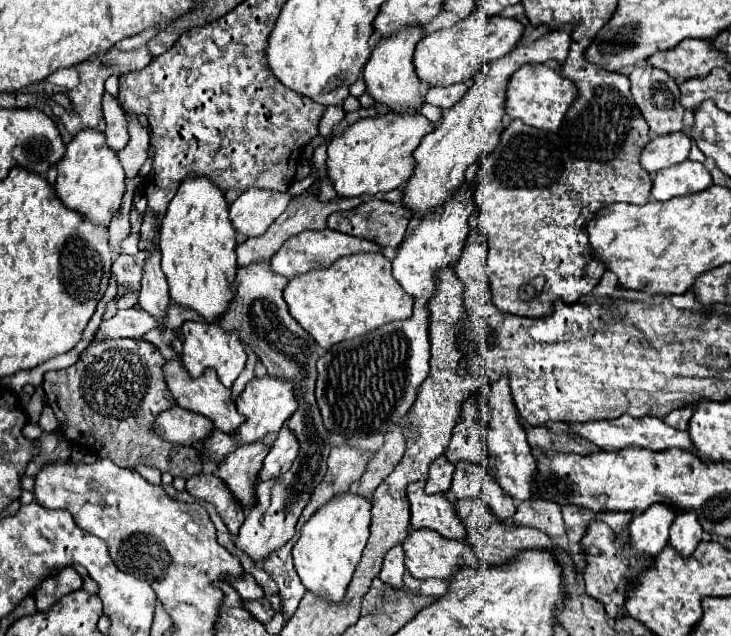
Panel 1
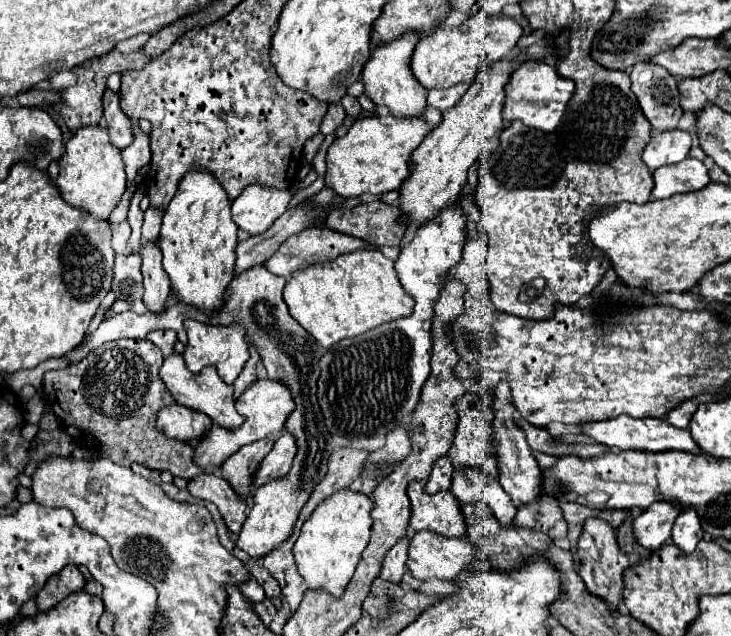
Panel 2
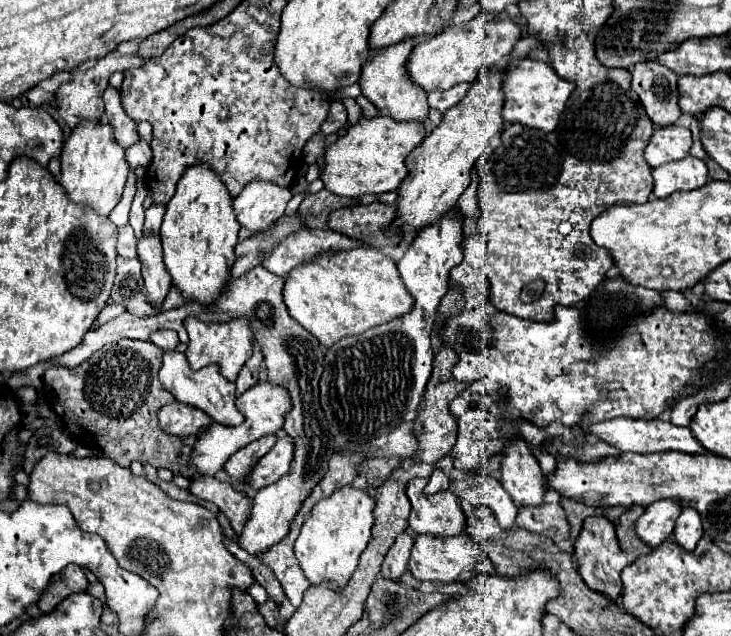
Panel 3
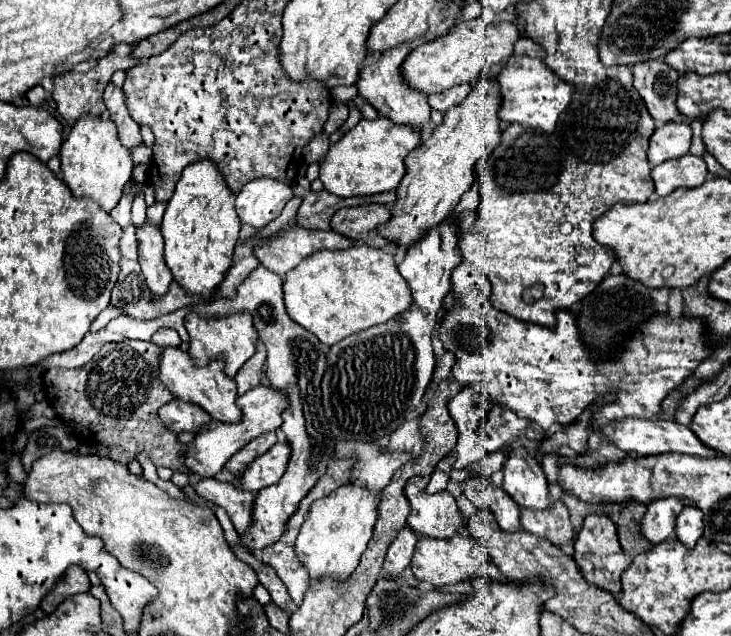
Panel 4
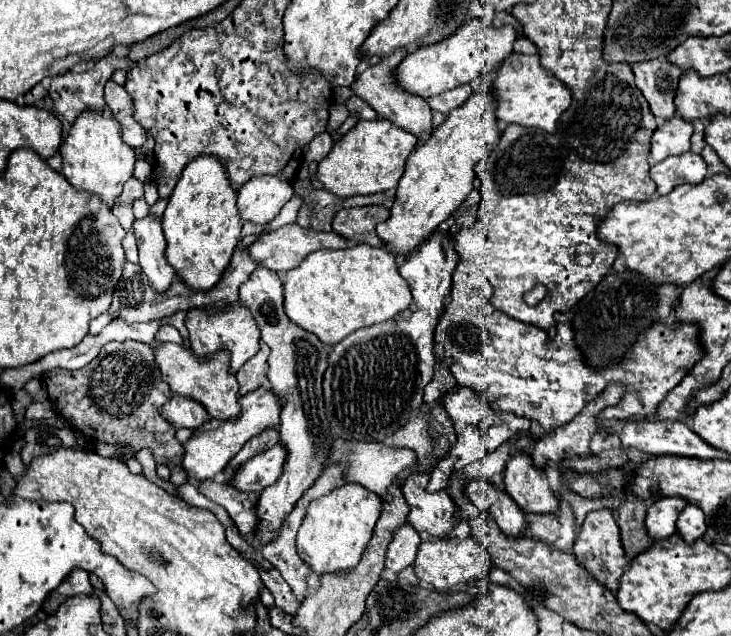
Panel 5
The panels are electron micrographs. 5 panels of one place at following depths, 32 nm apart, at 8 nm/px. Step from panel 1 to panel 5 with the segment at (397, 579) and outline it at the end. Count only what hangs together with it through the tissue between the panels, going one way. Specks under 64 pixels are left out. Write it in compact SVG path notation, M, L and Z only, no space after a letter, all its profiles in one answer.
M404 524L396 530L394 540L388 546L388 554L386 554L386 570L398 574L402 572L406 566L410 566L416 558L416 548L420 544L420 536L418 532L410 526Z

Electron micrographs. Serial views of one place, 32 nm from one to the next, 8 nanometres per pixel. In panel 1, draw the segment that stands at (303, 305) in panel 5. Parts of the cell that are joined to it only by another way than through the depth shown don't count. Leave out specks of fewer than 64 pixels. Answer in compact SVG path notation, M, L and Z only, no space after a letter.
M360 252L352 256L338 258L330 268L326 270L312 270L302 276L296 276L288 282L284 288L284 300L290 308L290 314L296 318L298 324L304 326L304 330L320 344L322 348L330 348L336 342L344 342L362 334L368 334L388 322L394 320L406 320L412 316L414 308L414 298L406 294L400 284L392 276L390 260L382 254L372 254L372 252Z

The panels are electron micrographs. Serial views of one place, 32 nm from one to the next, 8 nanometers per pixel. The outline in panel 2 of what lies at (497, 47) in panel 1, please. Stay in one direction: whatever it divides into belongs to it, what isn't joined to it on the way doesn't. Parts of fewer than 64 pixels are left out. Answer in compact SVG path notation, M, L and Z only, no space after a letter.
M484 12L472 14L466 22L452 28L438 28L434 34L422 36L416 44L412 58L412 72L422 86L430 88L448 88L460 82L470 84L480 66L498 62L510 54L522 36L522 26L506 16L488 18Z

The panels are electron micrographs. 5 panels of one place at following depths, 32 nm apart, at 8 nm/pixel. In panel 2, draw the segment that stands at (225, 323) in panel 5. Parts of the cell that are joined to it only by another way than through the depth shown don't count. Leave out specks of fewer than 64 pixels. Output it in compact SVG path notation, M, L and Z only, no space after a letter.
M184 322L184 330L188 334L188 342L184 348L184 362L192 374L200 374L204 366L214 366L220 374L220 378L226 384L232 384L238 374L242 372L246 360L248 360L248 340L246 332L240 324L232 326L214 326L214 324L202 324L202 322Z

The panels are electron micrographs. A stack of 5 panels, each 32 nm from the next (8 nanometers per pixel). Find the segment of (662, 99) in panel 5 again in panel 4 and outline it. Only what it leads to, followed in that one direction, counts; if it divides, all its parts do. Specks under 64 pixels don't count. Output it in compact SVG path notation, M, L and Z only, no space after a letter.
M648 60L632 66L634 90L642 96L650 116L658 122L672 122L680 116L676 108L678 72L662 60Z

